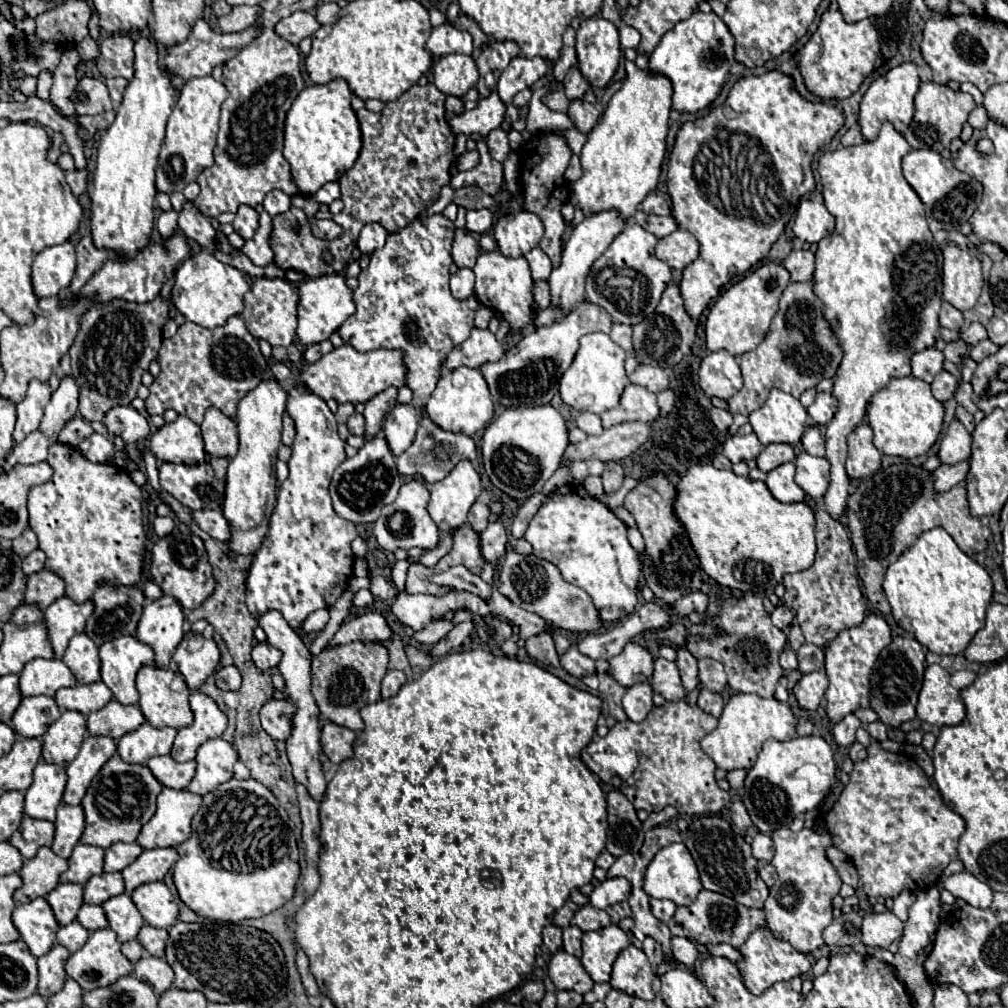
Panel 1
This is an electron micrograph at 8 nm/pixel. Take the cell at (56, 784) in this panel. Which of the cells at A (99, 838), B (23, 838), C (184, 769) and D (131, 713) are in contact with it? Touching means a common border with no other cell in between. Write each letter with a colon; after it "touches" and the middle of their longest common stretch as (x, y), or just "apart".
A: apart
B: touches (38, 818)
C: apart
D: apart

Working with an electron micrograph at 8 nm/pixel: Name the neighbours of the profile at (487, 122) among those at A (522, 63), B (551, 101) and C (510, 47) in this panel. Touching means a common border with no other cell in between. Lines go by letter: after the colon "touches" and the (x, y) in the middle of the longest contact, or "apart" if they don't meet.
A: touches (499, 98)
B: apart
C: touches (488, 95)

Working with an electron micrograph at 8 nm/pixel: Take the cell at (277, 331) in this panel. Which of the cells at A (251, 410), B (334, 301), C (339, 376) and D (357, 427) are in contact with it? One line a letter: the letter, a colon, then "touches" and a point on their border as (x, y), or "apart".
A: apart
B: touches (296, 312)
C: apart
D: apart

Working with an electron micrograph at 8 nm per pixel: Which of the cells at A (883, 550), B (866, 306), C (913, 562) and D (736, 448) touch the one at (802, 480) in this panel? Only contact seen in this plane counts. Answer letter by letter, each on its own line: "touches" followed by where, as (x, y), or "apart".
A: apart
B: touches (829, 476)
C: apart
D: apart

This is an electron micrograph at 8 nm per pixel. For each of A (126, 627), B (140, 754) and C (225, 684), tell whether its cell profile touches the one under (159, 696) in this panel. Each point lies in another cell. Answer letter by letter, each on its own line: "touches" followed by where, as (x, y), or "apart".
A: apart
B: touches (161, 728)
C: apart

